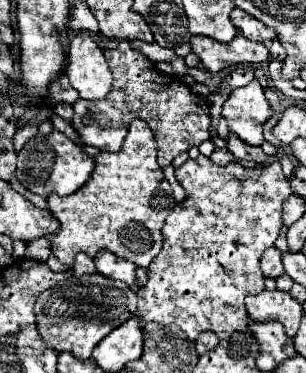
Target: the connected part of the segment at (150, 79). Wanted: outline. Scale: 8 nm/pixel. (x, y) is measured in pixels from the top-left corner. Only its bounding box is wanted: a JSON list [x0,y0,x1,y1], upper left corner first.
[73,42,211,168]

